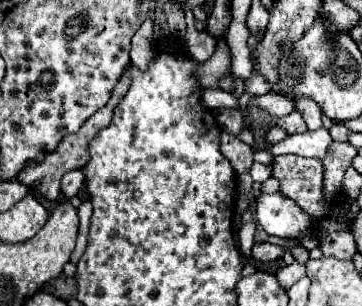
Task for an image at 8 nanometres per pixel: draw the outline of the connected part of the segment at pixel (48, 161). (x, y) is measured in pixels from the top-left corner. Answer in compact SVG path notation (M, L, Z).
M126 76L120 78L120 82L114 86L112 96L110 96L110 100L106 102L104 108L100 108L94 116L90 116L90 118L80 126L80 130L78 130L76 134L68 134L68 136L64 136L64 140L58 144L58 148L56 148L54 152L46 154L46 158L44 158L42 162L30 162L24 170L20 170L18 176L16 176L16 180L22 182L22 184L26 184L28 188L36 190L36 192L42 194L44 198L48 198L48 200L56 200L56 198L58 198L58 192L60 192L60 190L58 190L58 188L60 188L60 178L62 178L68 170L82 168L82 166L86 164L86 160L88 160L86 148L88 148L90 140L92 140L102 128L106 128L106 126L110 124L110 120L112 120L112 110L116 108L116 104L118 104L118 102L122 100L122 96L126 94L126 90L128 90L128 82L130 82L130 80L128 80Z

